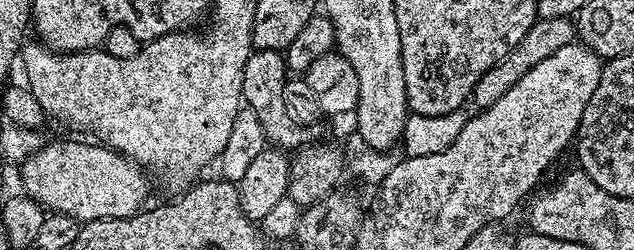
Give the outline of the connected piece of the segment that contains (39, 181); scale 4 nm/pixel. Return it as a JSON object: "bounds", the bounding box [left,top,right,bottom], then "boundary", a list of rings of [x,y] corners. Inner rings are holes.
{"bounds":[19,141,150,224],"boundary":[[[48,141],[40,150],[32,151],[19,166],[24,193],[46,211],[66,214],[82,224],[96,218],[129,218],[138,213],[146,205],[150,175],[108,146],[92,145]]]}

